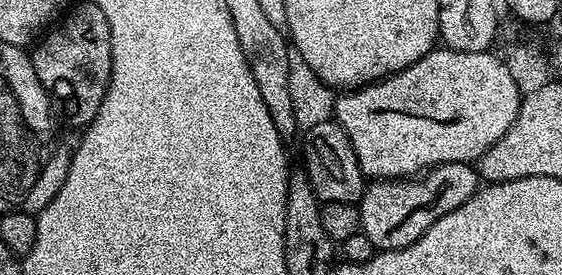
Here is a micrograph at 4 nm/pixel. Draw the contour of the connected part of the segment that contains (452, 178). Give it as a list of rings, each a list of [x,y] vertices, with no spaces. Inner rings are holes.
[[[464,161],[438,165],[413,179],[375,180],[362,190],[362,199],[357,202],[362,224],[360,232],[371,240],[375,250],[403,249],[416,243],[436,219],[448,215],[448,211],[456,211],[456,207],[472,199],[479,188],[477,168]]]

